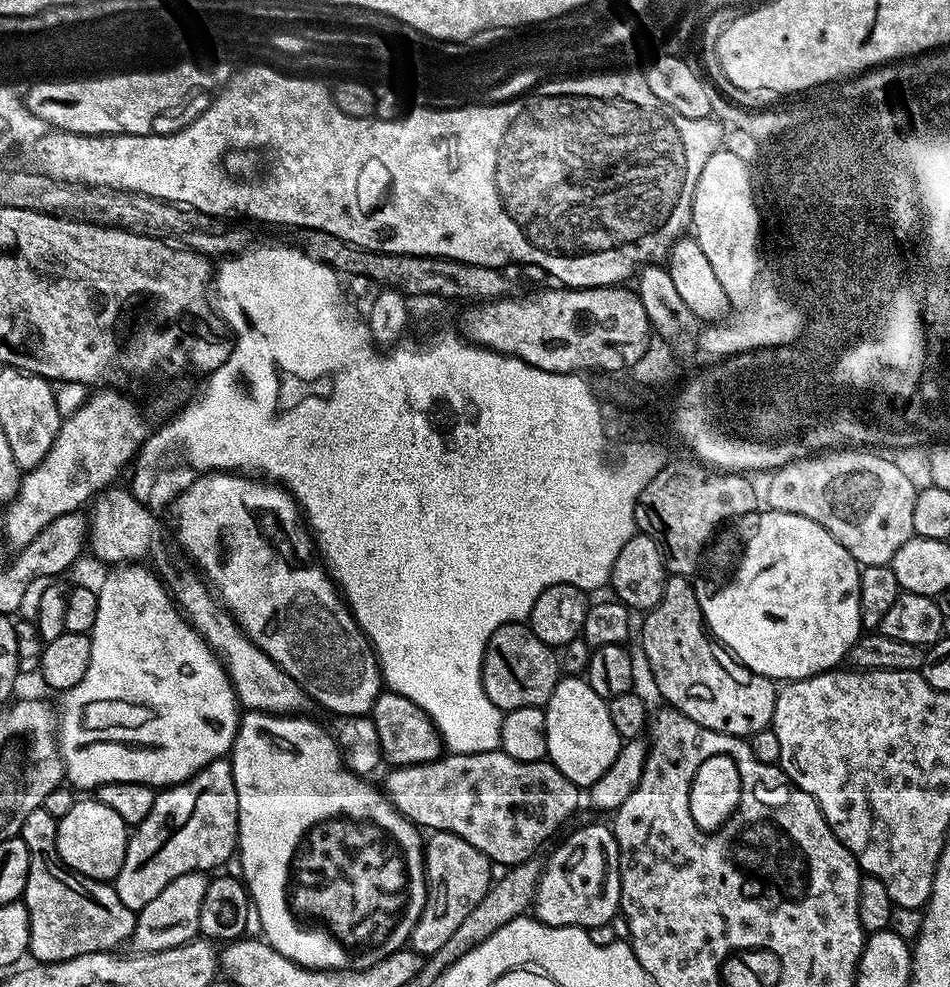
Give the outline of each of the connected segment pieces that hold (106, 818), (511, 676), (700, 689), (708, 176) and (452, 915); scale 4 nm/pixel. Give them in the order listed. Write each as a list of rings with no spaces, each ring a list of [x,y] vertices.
[[[77,799],[72,809],[58,820],[56,828],[56,852],[59,863],[63,867],[73,871],[77,876],[83,876],[90,880],[111,881],[115,877],[116,871],[124,861],[124,850],[128,845],[129,833],[127,832],[125,822],[118,818],[112,810],[99,804],[96,799],[88,800]]]
[[[527,623],[504,624],[492,632],[484,645],[482,686],[486,698],[501,713],[519,708],[538,708],[548,703],[554,686],[561,680],[562,671],[556,661],[557,653],[542,638],[533,634]]]
[[[669,575],[660,602],[647,609],[648,617],[640,628],[644,660],[667,707],[677,708],[686,718],[698,722],[698,726],[731,736],[750,737],[771,725],[777,681],[751,672],[731,652],[718,647],[705,625],[700,596],[692,582],[686,576]]]
[[[721,150],[715,152],[712,157],[709,158],[708,164],[705,165],[704,171],[701,172],[699,180],[697,180],[694,190],[692,191],[692,202],[690,207],[690,214],[692,214],[692,224],[690,220],[690,228],[694,231],[694,239],[696,240],[698,246],[702,248],[704,254],[706,254],[707,261],[710,262],[711,266],[714,268],[715,274],[718,276],[719,282],[722,284],[722,289],[725,290],[728,298],[732,302],[744,302],[749,299],[750,296],[750,282],[754,281],[759,275],[762,269],[762,225],[760,226],[760,212],[756,209],[756,200],[752,197],[752,190],[754,194],[754,179],[753,173],[750,171],[749,165],[744,165],[746,162],[744,156],[739,156],[736,153],[732,153],[727,150]]]
[[[432,832],[429,837],[424,850],[424,882],[428,886],[428,900],[410,937],[412,951],[419,952],[424,958],[442,950],[443,944],[453,936],[454,930],[458,930],[462,918],[466,918],[466,914],[474,910],[478,902],[482,902],[494,879],[493,865],[488,857],[470,846],[466,838],[458,838],[449,832]]]

